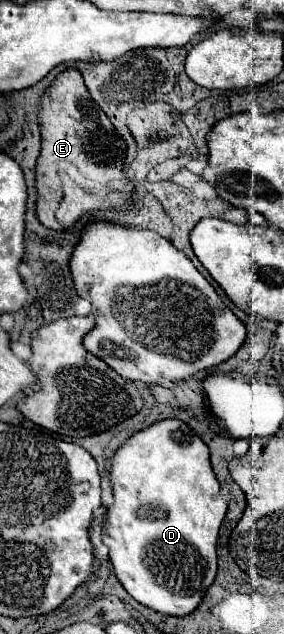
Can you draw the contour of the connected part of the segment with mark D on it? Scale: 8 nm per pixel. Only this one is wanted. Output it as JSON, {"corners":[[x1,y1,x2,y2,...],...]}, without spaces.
{"corners":[[161,419,151,423,149,427,133,433,113,455,111,459,111,473,109,473,109,481,113,487,113,505,107,507,107,515,105,515,105,523,101,529,101,539,109,549,109,559,113,565,113,571,117,575,117,579,121,581,121,585,125,587,125,591,139,601,141,605,151,607,153,611,165,613,165,615,187,615,193,609,197,609,197,603,201,603,203,593,209,589,209,585,215,581,215,573,217,573,217,535,219,535,219,525,227,513,227,501,221,495,221,485,211,469,211,461,209,461,209,449,207,445,201,441,201,437,181,419]]}

